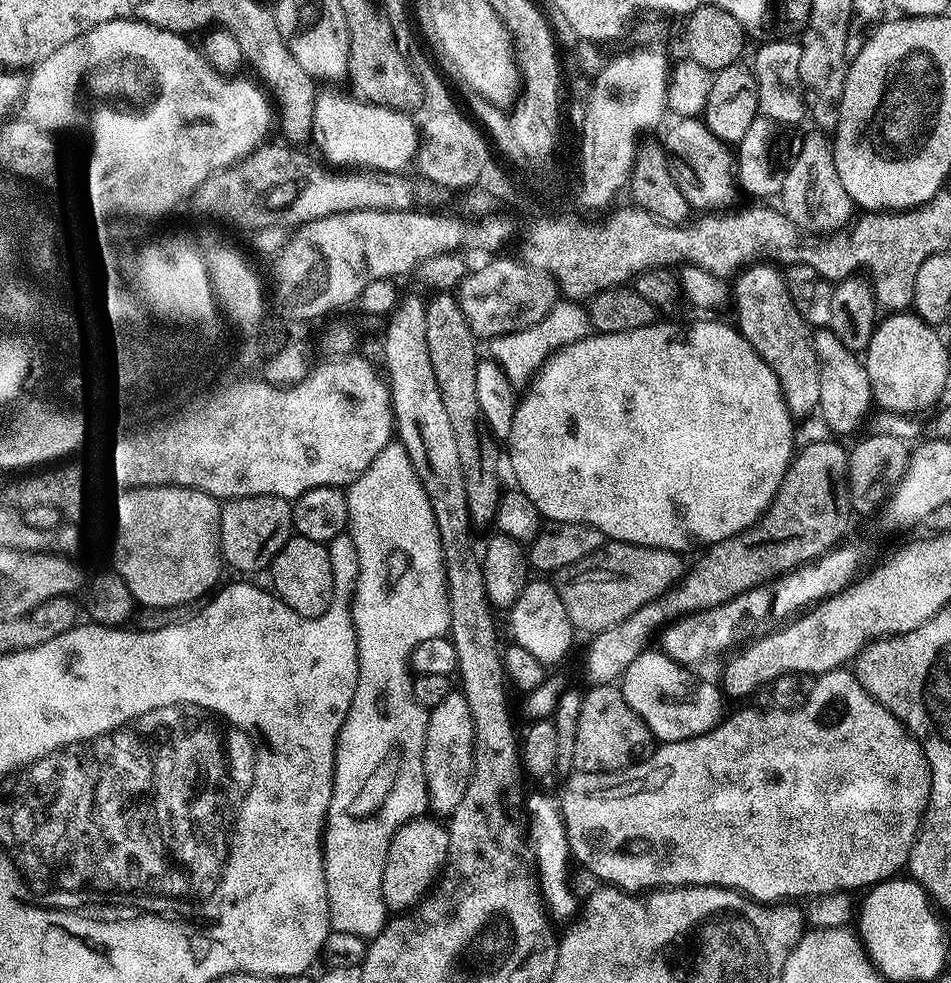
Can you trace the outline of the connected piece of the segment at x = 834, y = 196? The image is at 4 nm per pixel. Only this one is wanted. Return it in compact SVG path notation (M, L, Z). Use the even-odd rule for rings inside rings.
M811 131L791 157L778 200L784 203L782 211L796 228L808 234L836 234L853 223L854 205L846 194L846 186L842 186L842 178L838 178L829 137L824 137L827 135L823 131Z

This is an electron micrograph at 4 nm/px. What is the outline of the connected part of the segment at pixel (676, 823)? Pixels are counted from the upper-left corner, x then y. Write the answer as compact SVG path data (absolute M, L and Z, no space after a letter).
M847 667L835 668L815 677L810 698L806 698L806 702L794 710L771 706L765 708L744 708L733 716L725 715L706 734L682 742L660 744L656 753L653 751L645 755L639 762L619 772L573 771L564 784L564 793L559 793L558 799L575 863L593 872L605 885L629 894L644 894L663 888L710 886L731 888L747 899L762 904L796 902L799 896L811 898L831 892L851 893L852 888L868 890L884 880L893 879L899 873L896 871L907 865L908 855L924 818L924 809L928 806L932 775L919 742L908 733L898 718L894 718L894 714L890 714L890 710L886 710L886 706L878 703L860 685L855 671Z

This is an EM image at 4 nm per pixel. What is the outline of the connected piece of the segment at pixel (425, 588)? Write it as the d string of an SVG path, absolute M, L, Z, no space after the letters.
M399 442L389 444L367 472L358 477L353 484L347 485L346 491L348 493L350 535L361 556L360 580L357 582L356 593L353 594L350 609L350 622L355 625L356 637L358 638L360 674L358 686L354 692L354 702L350 704L346 722L336 739L336 773L332 783L328 818L324 821L324 873L326 874L326 894L328 895L328 922L331 931L371 938L379 934L390 919L390 913L382 898L382 870L386 870L386 854L390 850L390 842L403 824L410 822L415 816L425 815L429 811L426 774L424 773L424 743L426 742L429 709L418 706L418 701L414 698L410 661L412 652L422 642L428 641L429 638L448 636L450 606L448 605L446 570L444 569L444 551L438 534L438 522L434 518L434 510L430 508L430 498L426 498L426 490L410 462L410 454L406 452L404 445Z

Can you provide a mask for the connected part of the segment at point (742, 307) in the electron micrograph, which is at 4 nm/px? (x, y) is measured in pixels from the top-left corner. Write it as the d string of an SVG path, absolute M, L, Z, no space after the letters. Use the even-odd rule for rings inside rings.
M772 262L749 264L735 277L731 289L734 308L736 304L735 327L739 328L746 342L754 346L766 366L774 370L788 411L796 418L811 412L813 415L820 407L822 390L820 363L812 345L814 332L808 329L808 320L804 317L807 315L794 306L783 271Z

